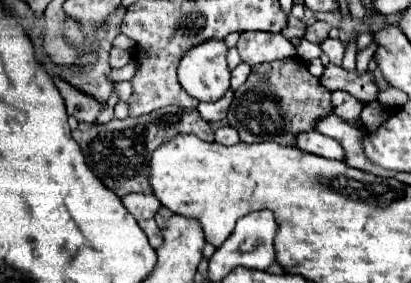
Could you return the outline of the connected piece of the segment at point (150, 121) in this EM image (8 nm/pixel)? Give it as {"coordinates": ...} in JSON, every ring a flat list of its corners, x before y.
{"coordinates":[[180,106,158,108,138,118,124,118,124,120,114,118,108,124,100,124,88,132,82,130,72,132,74,140,84,150,86,164,120,198,130,192,150,194,150,156,160,144,172,140,178,134,196,134,206,142,214,142,214,130,210,128,208,122,200,118,198,110,184,110]]}

